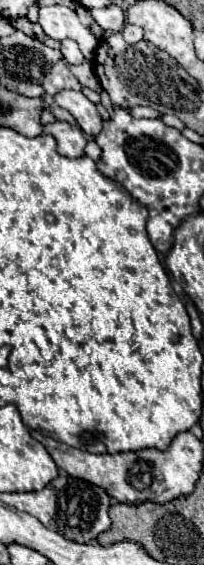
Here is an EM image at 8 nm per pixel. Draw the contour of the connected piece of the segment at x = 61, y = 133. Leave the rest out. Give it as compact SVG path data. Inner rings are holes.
M56 121L52 125L44 125L44 131L54 135L58 141L58 153L64 157L82 157L88 137L82 133L80 127L72 127L70 123Z

